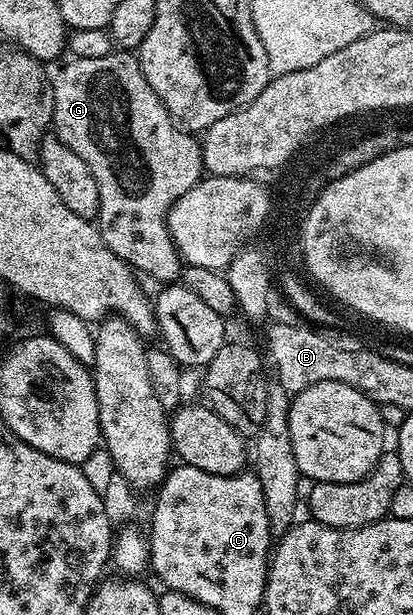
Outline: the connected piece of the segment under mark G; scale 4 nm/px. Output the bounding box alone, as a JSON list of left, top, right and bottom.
[51,52,205,284]

